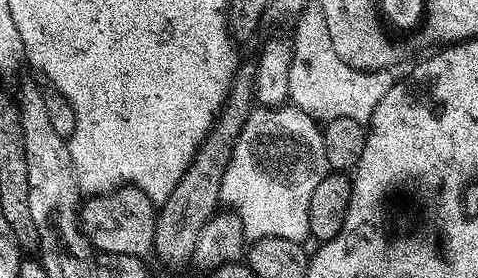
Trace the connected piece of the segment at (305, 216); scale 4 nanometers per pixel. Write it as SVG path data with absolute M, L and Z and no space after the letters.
M296 107L257 111L252 114L251 121L252 124L241 132L241 140L238 141L227 167L224 204L237 212L245 228L245 236L250 242L264 237L278 237L300 243L309 237L311 194L331 171L327 163L327 151L323 147L322 126Z

